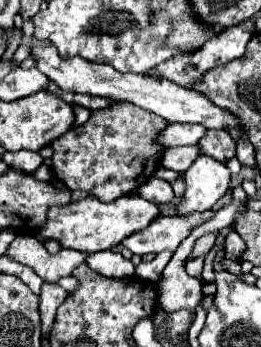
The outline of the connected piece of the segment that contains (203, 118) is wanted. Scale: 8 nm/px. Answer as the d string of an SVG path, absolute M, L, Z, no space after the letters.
M36 38L32 40L32 56L36 58L36 68L46 74L52 82L58 82L62 90L70 92L80 92L80 94L92 94L92 96L102 96L110 100L120 100L120 102L134 102L134 106L140 106L148 112L154 112L162 116L166 122L186 122L186 124L202 124L206 128L238 128L236 118L230 118L226 110L218 110L212 102L206 102L202 94L178 86L166 78L158 78L150 72L146 74L124 74L114 70L112 66L102 66L96 62L86 62L84 58L70 58L70 62L62 62L58 54L54 54L54 46L46 42L38 42Z

